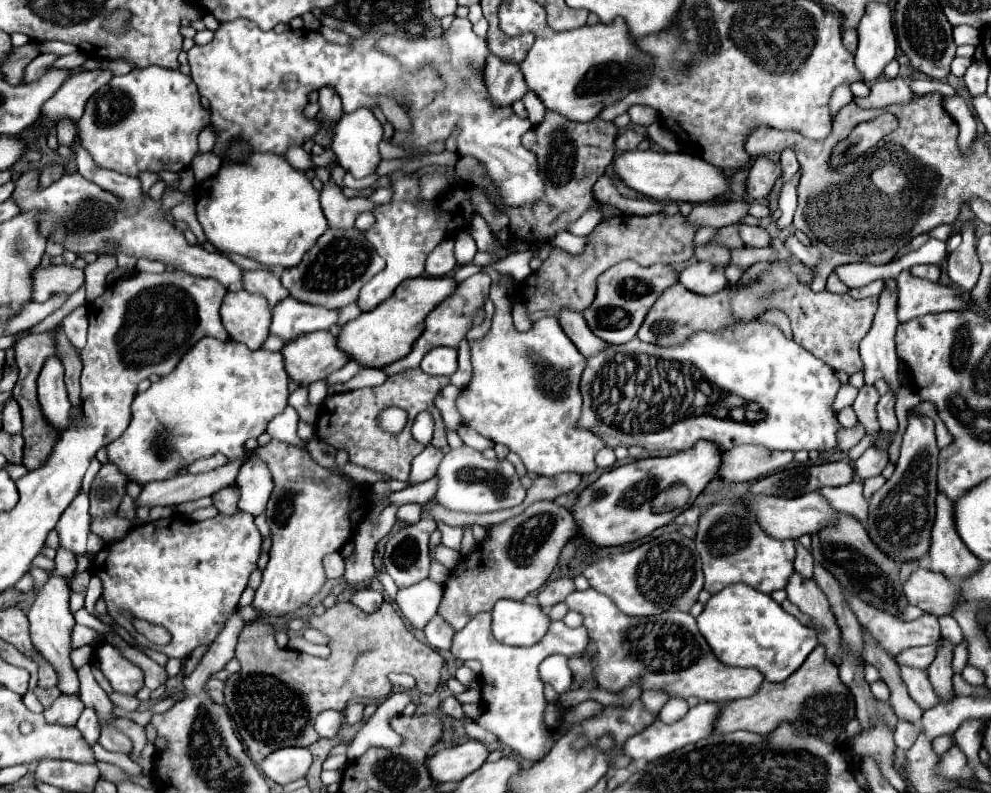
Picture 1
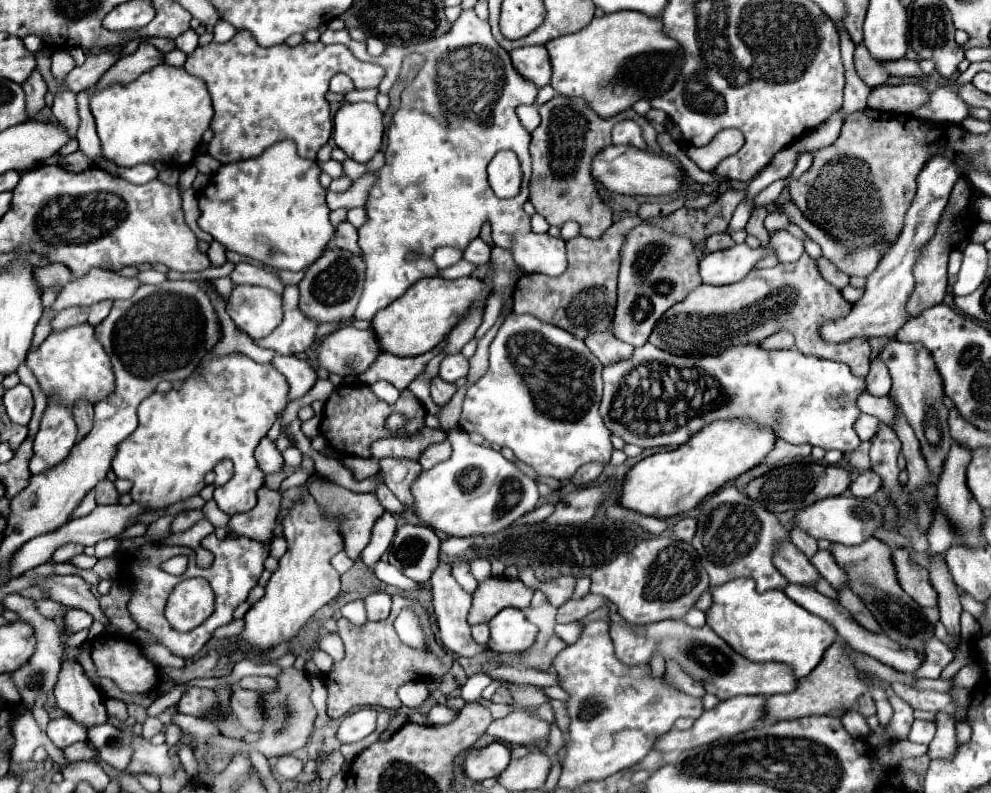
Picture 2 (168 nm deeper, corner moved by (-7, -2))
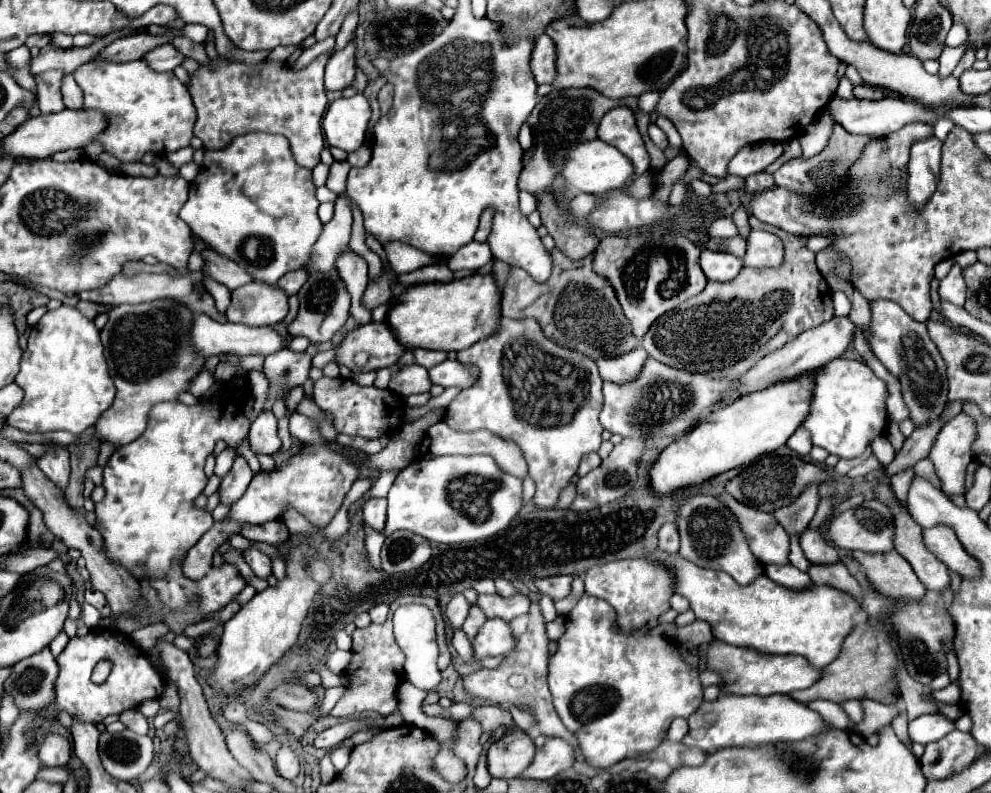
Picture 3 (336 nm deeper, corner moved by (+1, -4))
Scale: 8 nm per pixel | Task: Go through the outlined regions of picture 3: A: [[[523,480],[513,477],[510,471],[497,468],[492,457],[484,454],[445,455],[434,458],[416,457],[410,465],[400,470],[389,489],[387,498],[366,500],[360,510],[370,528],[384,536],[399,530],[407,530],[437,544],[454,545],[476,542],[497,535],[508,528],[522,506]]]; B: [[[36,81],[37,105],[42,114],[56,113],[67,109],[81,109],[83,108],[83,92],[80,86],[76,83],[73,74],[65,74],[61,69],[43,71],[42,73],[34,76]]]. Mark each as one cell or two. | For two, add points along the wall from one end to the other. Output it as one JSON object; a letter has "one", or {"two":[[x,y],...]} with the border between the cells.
{"A":{"two":[[387,498],[385,521],[381,531]]},"B":{"two":[[64,73],[61,79],[60,92],[65,107]]}}

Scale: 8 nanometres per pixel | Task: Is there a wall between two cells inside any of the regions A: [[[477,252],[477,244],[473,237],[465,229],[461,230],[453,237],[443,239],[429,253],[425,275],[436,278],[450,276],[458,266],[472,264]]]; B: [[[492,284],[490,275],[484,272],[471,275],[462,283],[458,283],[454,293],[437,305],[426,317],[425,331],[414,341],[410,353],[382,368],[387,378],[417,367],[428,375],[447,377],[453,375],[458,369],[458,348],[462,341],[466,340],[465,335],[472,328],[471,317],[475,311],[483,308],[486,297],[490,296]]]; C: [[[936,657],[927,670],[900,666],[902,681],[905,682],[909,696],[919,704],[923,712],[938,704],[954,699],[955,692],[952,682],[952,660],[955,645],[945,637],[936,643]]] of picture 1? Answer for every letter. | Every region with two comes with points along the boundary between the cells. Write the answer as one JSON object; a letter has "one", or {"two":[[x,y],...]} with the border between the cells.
{"A":{"two":[[453,237],[453,252],[458,265]]},"B":{"two":[[457,349],[444,345],[435,346],[421,358],[420,366]]},"C":{"two":[[926,670],[929,683],[940,703]]}}

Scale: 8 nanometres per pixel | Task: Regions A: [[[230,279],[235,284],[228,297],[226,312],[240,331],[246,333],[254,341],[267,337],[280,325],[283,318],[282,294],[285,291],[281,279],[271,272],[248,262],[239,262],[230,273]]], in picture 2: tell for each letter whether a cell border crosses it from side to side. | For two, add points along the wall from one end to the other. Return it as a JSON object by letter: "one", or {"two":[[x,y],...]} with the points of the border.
{"A":{"two":[[235,285],[252,284],[265,286],[280,296]]}}

